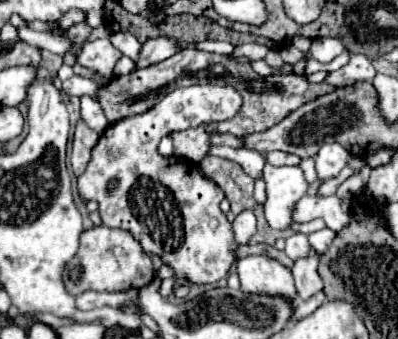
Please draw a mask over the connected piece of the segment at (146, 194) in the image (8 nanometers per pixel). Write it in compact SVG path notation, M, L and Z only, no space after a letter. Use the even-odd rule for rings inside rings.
M208 83L178 87L170 91L150 111L130 117L130 119L122 119L118 123L112 123L104 131L100 141L96 143L96 147L92 151L92 159L90 159L84 175L78 177L78 191L80 191L82 199L84 201L94 199L100 205L100 217L106 227L118 227L118 229L130 231L134 235L134 239L142 245L146 255L158 255L164 265L174 269L176 279L186 281L186 283L198 283L198 285L216 283L218 279L226 277L230 265L236 261L236 255L234 255L236 241L234 241L230 221L220 211L220 201L224 199L222 189L214 181L206 179L200 173L196 163L192 163L188 159L180 159L180 157L158 155L158 143L170 131L180 131L180 129L198 127L198 125L212 123L212 121L230 119L236 115L240 105L242 105L242 97L230 85L218 87L218 85ZM110 179L116 179L114 191L108 189Z

